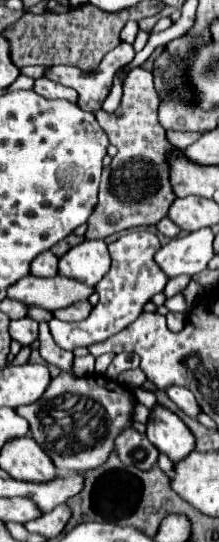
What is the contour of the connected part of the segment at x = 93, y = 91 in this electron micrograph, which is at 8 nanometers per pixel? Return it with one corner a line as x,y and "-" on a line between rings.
126,42
116,46
116,50
108,52
94,72
82,72
79,68
63,65
60,68
50,68
46,78
56,80
64,86
70,86
78,92
78,106
82,110
94,112
102,108
104,98
112,88
112,78
120,66
128,64
134,58
134,48

